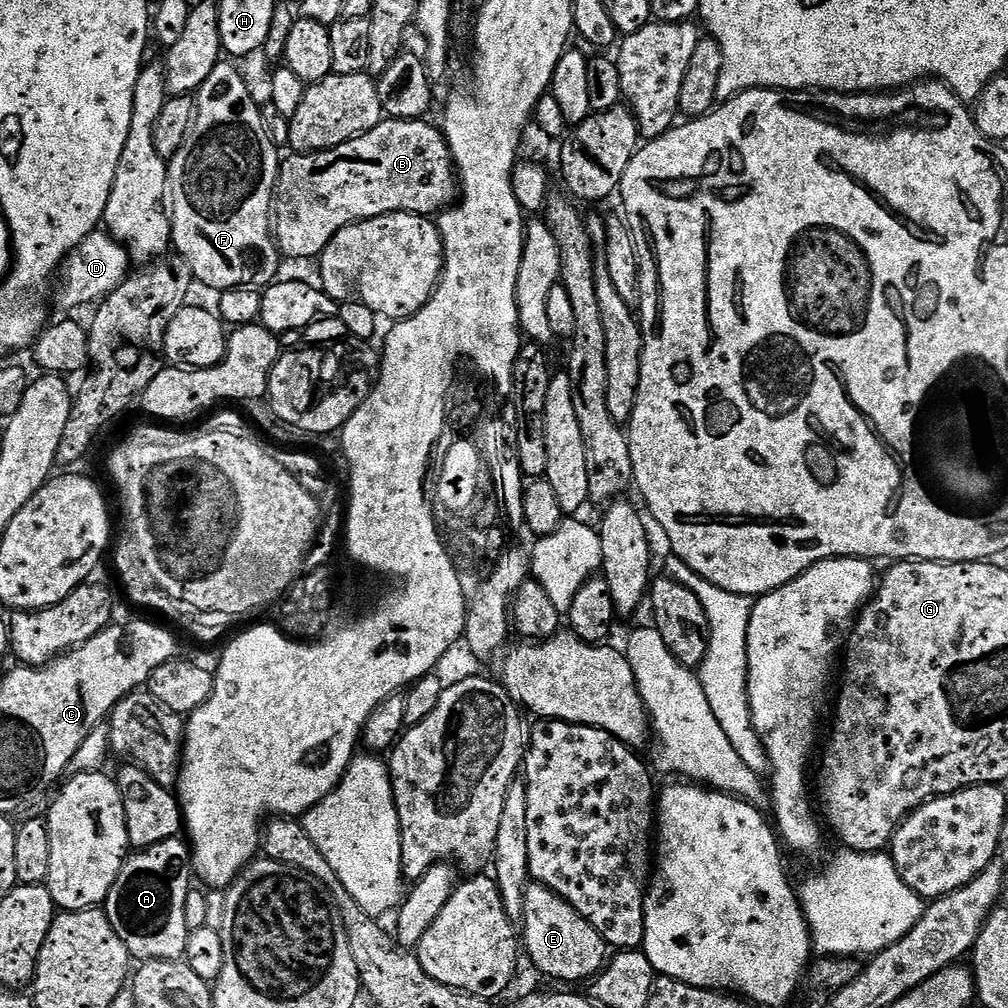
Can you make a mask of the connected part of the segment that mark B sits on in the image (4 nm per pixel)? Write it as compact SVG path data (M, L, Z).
M385 118L378 126L374 126L361 136L354 137L350 142L346 142L337 148L331 148L325 152L305 152L303 154L292 154L281 163L280 177L276 180L276 195L274 197L274 235L276 243L285 257L293 256L296 260L308 260L319 257L326 245L342 230L351 224L357 224L359 220L369 220L385 216L391 212L412 212L416 216L431 217L441 210L447 209L458 196L458 168L454 163L451 149L448 148L448 141L444 138L444 133L439 127L427 124L427 119L418 120L393 120Z

